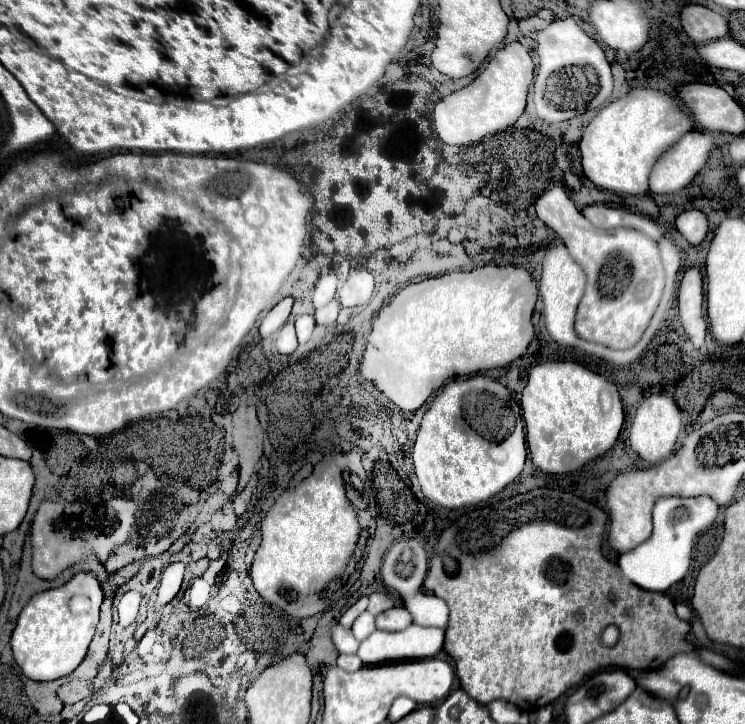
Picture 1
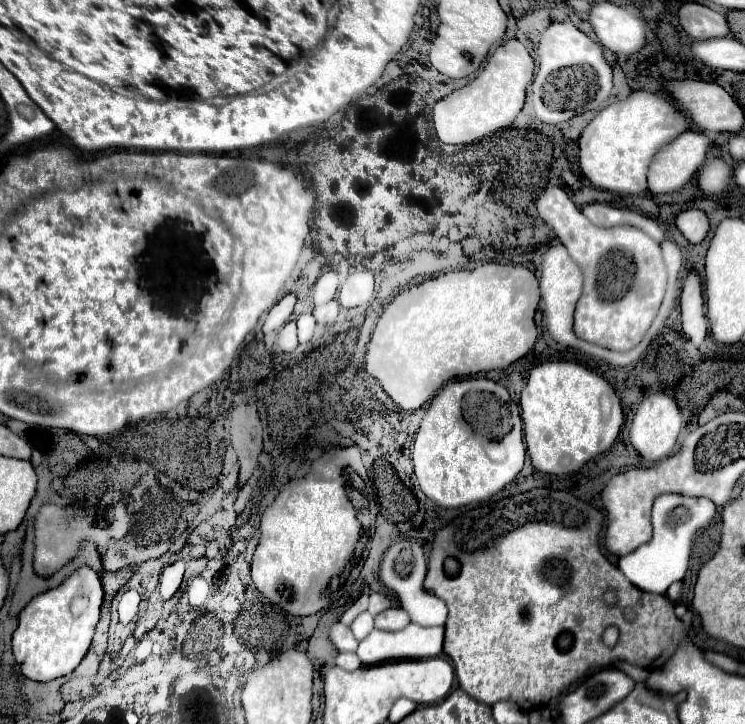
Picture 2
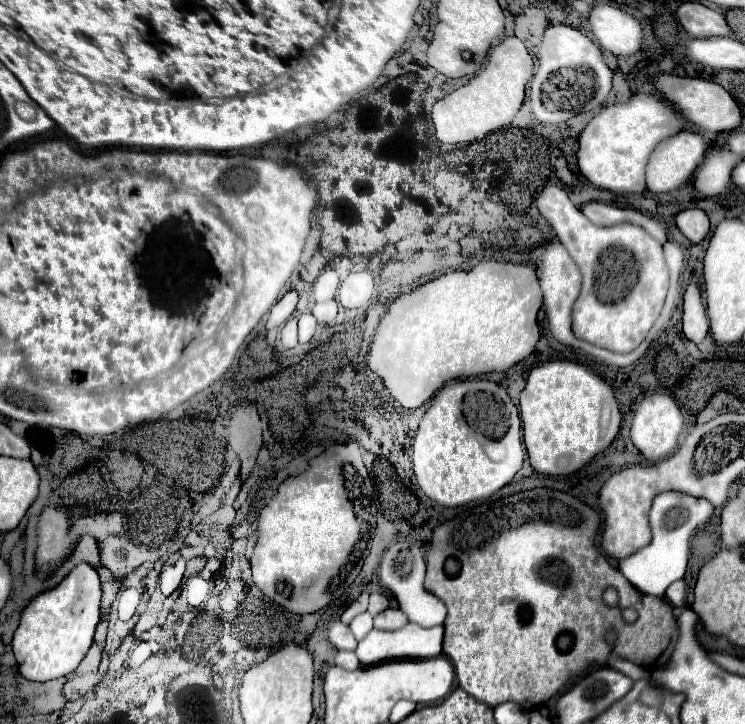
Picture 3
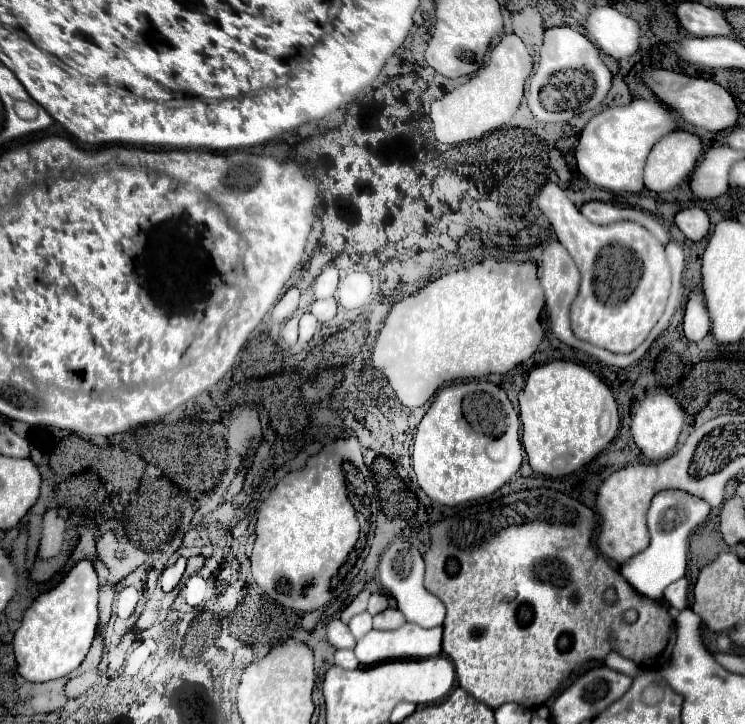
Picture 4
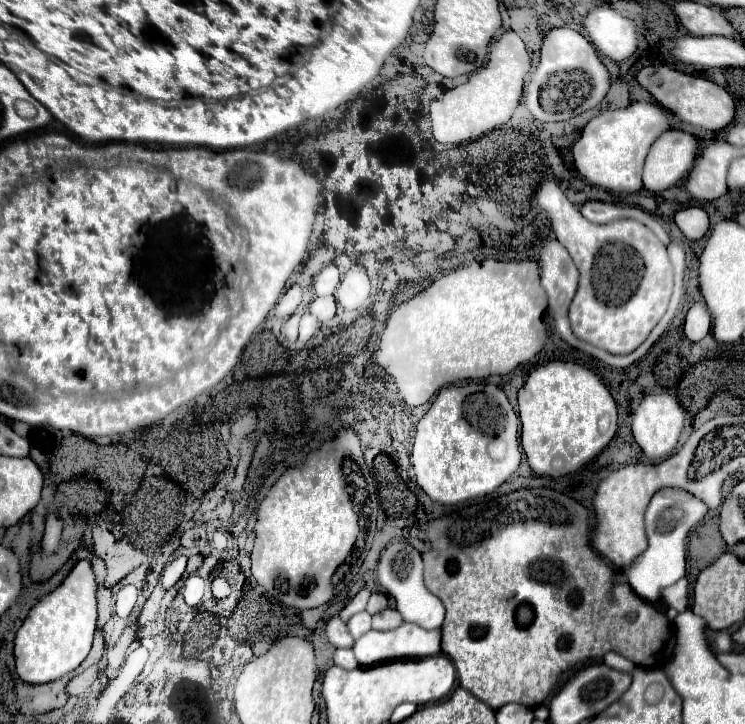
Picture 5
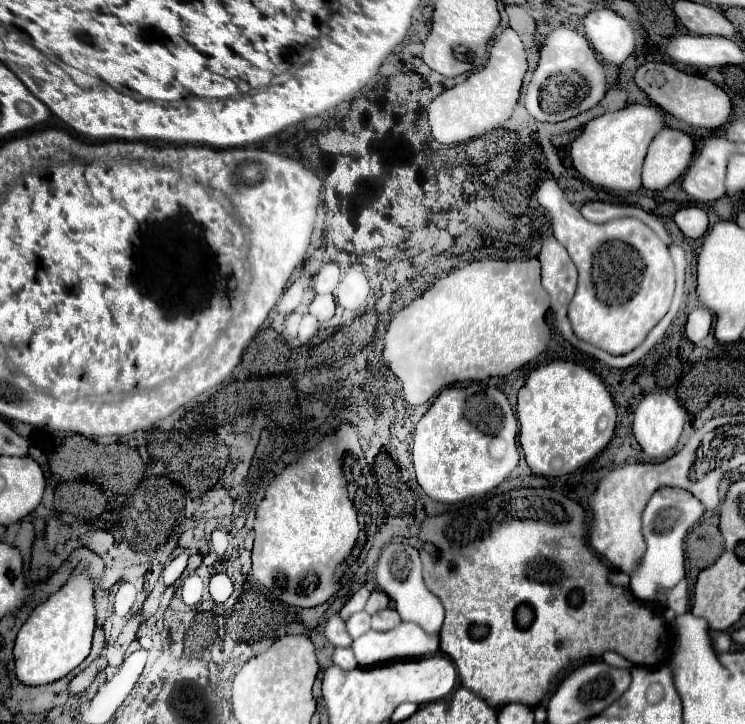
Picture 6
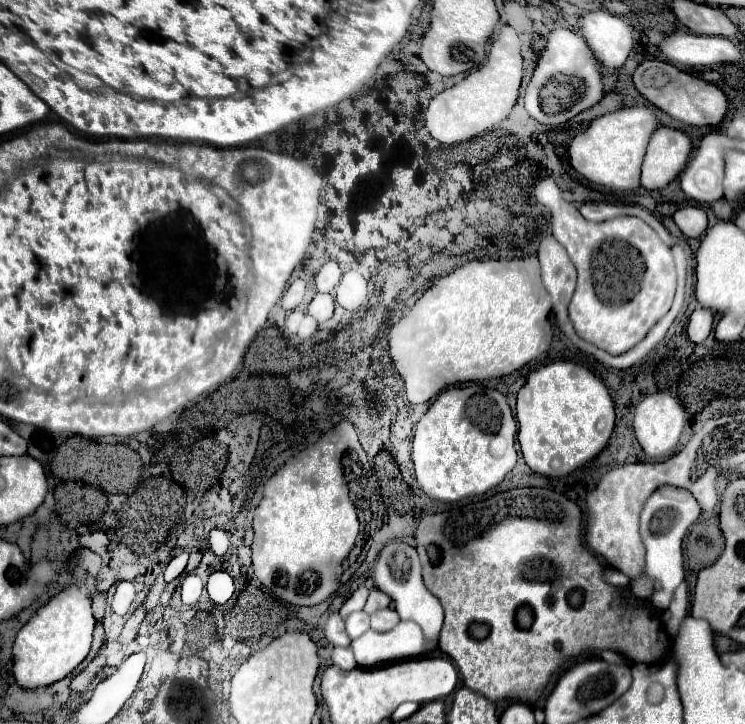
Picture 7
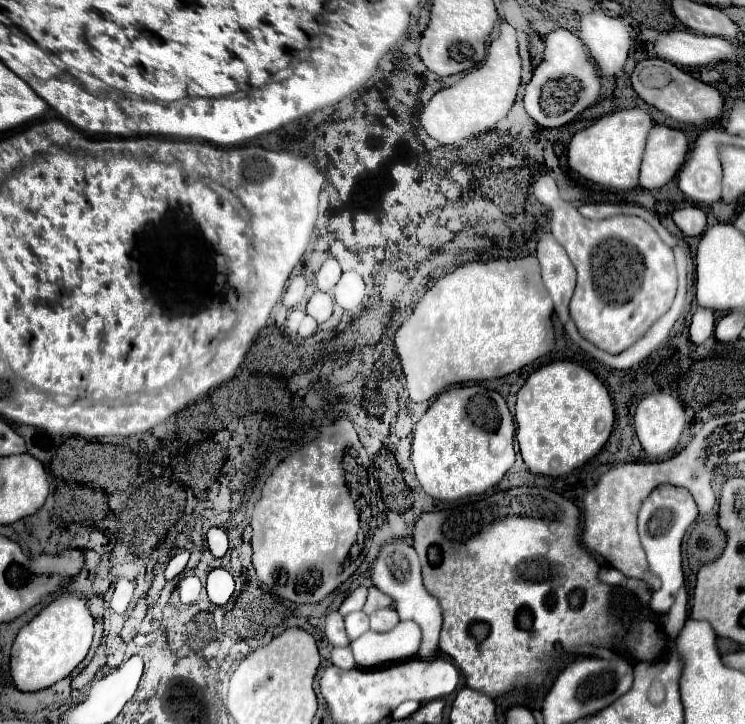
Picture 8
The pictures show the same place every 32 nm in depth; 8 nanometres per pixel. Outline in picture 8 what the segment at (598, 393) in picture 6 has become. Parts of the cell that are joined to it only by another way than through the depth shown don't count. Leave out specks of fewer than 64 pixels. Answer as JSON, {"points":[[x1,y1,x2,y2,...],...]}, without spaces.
{"points":[[554,362,532,372,518,390,516,440,520,454,534,474,562,476,586,464,608,442,614,424,614,406,606,386,586,372,584,384,576,386,576,364]]}

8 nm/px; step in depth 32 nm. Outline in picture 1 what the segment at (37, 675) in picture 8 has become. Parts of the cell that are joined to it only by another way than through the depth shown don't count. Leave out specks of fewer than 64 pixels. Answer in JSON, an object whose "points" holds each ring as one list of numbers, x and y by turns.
{"points":[[78,572,66,584,32,596,20,612,10,640,22,674,30,680,48,682,74,672,92,642,102,600,100,582,92,572]]}

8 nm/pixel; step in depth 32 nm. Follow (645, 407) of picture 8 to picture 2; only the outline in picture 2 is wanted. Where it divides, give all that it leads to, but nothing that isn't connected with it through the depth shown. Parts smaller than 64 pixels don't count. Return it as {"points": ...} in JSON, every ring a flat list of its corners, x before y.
{"points":[[650,394,640,402,634,414,632,428,630,428,630,442,648,462,658,462,670,456,676,438,680,434,680,428,682,428,682,412,676,400,668,394]]}

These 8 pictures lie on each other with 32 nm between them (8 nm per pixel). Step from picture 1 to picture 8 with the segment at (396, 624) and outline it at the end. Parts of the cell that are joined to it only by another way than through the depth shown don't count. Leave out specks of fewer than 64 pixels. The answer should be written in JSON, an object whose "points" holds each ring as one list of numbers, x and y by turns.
{"points":[[384,608,384,610,376,610,370,616,370,630,376,632,388,632,398,624,398,612,394,608]]}

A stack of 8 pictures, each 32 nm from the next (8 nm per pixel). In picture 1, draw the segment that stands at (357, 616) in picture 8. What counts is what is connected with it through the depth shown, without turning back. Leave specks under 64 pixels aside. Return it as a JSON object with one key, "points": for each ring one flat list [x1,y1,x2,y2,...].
{"points":[[362,612,352,624,352,632,356,640,364,640,372,630,376,630,376,626,374,626,374,616,370,612]]}

